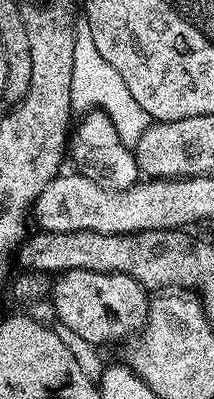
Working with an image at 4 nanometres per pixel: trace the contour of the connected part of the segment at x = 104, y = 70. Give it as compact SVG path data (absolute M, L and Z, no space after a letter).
M83 19L77 20L74 35L74 75L70 79L70 103L76 111L99 111L106 114L129 147L135 146L136 141L142 139L150 124L150 118L134 100L134 95L130 95L122 75L118 75L118 71L114 71L114 67L102 59L94 44L94 35L90 35L90 23Z

